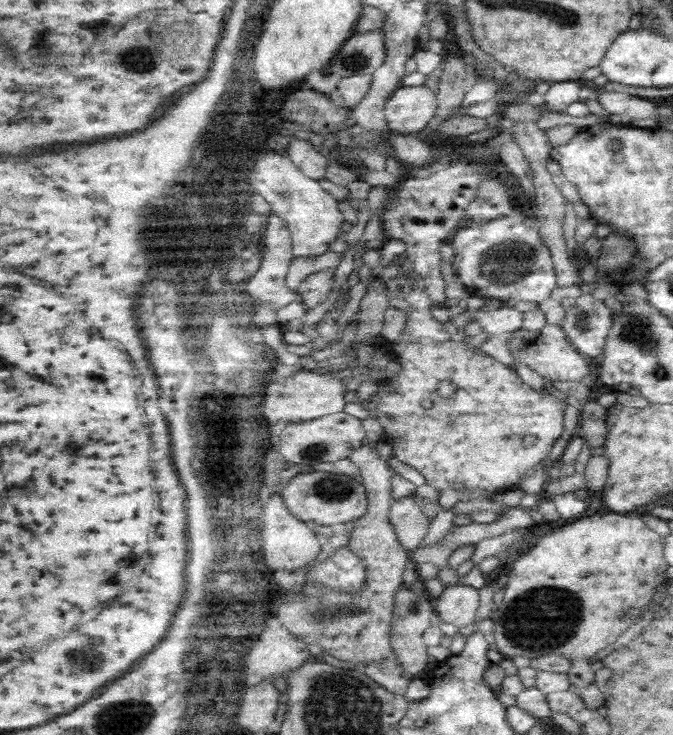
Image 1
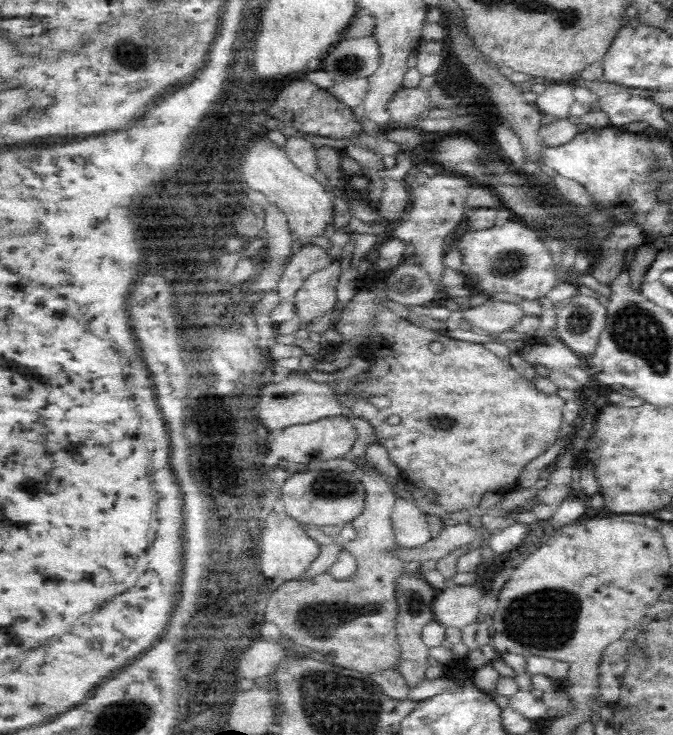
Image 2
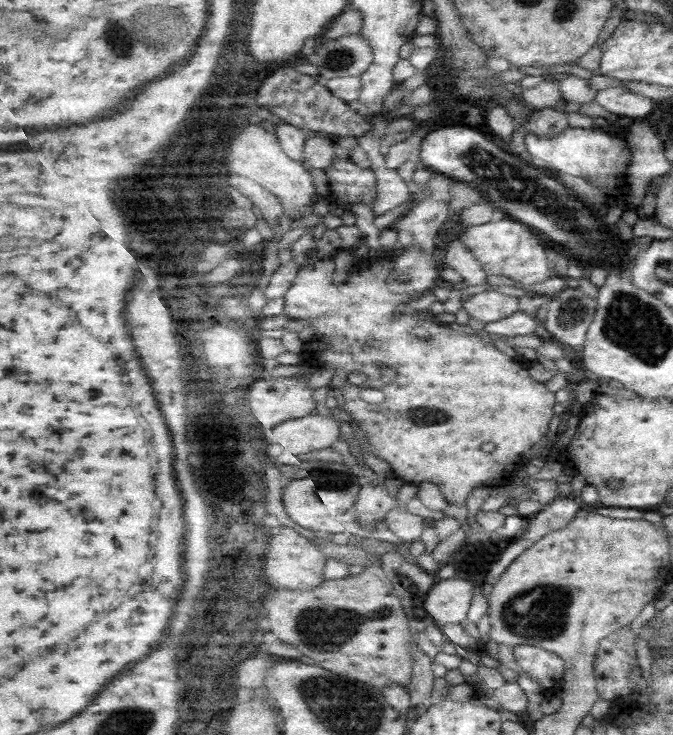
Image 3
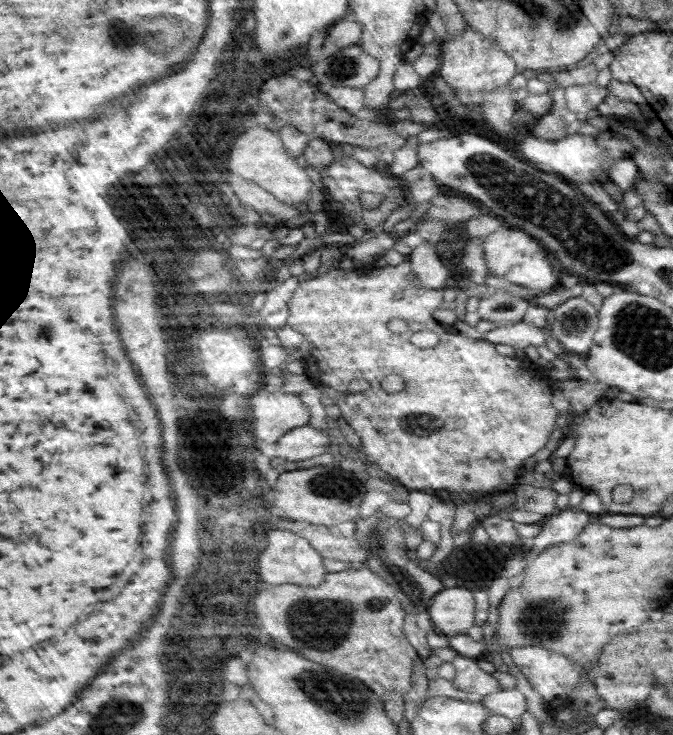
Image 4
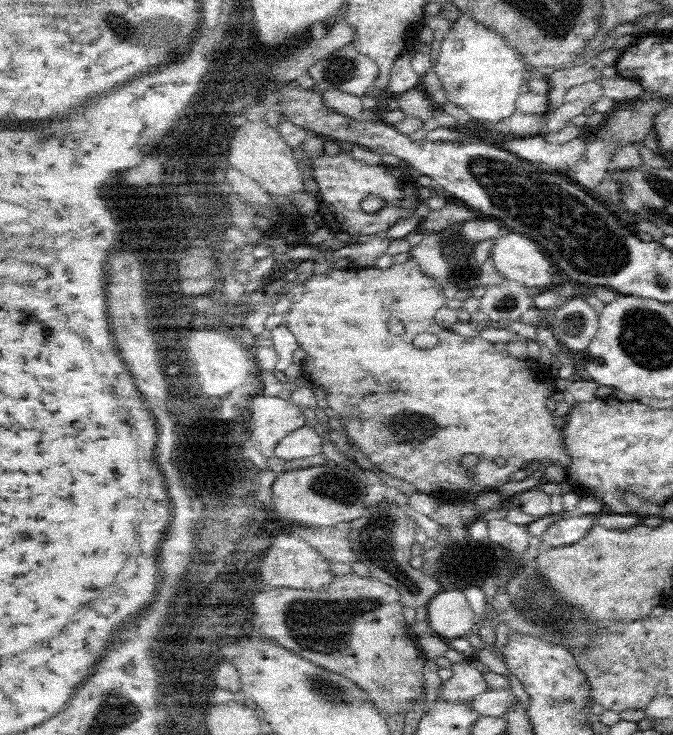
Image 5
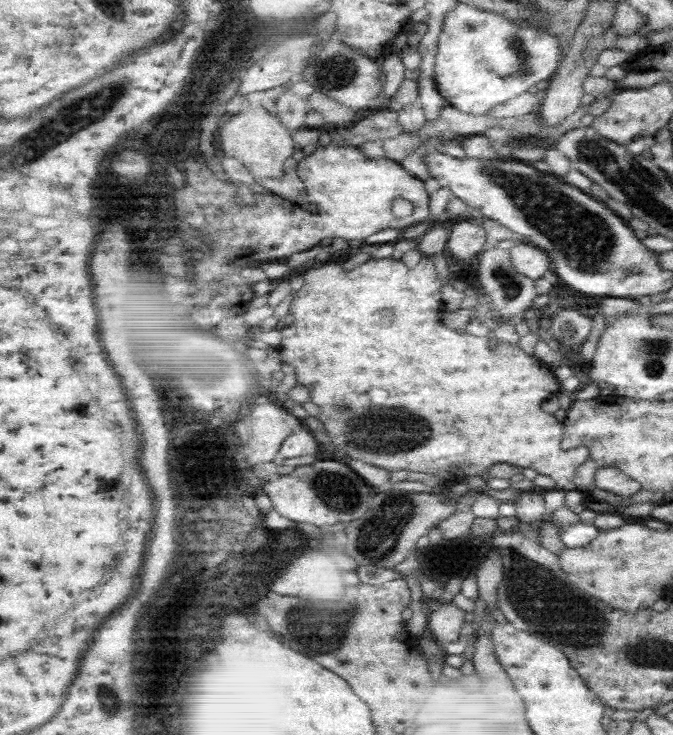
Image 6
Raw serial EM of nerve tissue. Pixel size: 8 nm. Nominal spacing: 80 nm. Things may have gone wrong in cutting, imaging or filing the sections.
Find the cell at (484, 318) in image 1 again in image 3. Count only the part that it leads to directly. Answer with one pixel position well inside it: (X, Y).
(488, 307)

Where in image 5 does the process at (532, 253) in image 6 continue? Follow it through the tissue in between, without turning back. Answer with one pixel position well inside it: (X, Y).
(517, 257)

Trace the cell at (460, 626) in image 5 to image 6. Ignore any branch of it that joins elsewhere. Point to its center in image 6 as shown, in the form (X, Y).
(446, 625)

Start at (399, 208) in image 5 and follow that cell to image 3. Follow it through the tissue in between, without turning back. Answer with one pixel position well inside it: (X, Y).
(352, 184)

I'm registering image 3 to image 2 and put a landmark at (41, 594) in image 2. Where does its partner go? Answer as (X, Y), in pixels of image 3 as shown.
(47, 601)

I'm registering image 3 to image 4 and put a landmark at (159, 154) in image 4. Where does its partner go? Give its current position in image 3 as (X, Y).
(153, 147)

